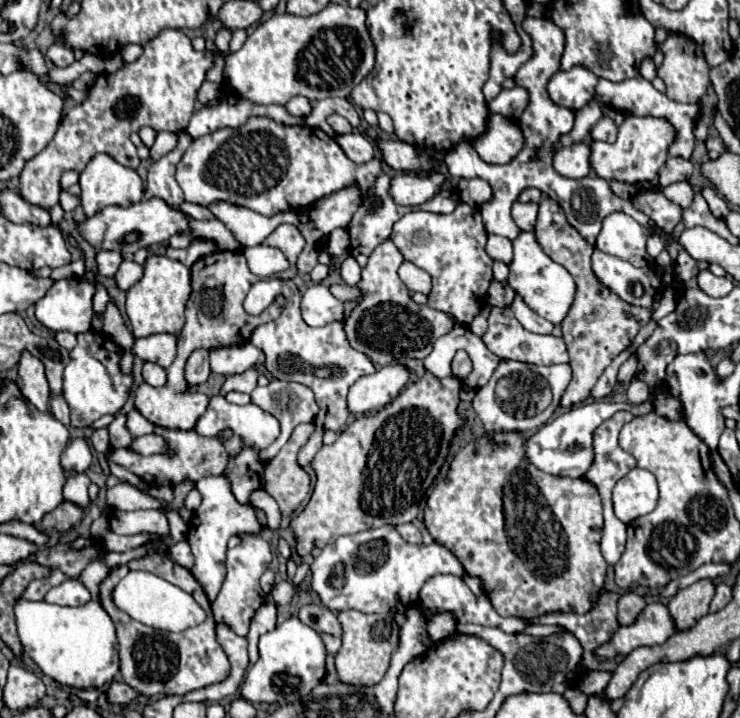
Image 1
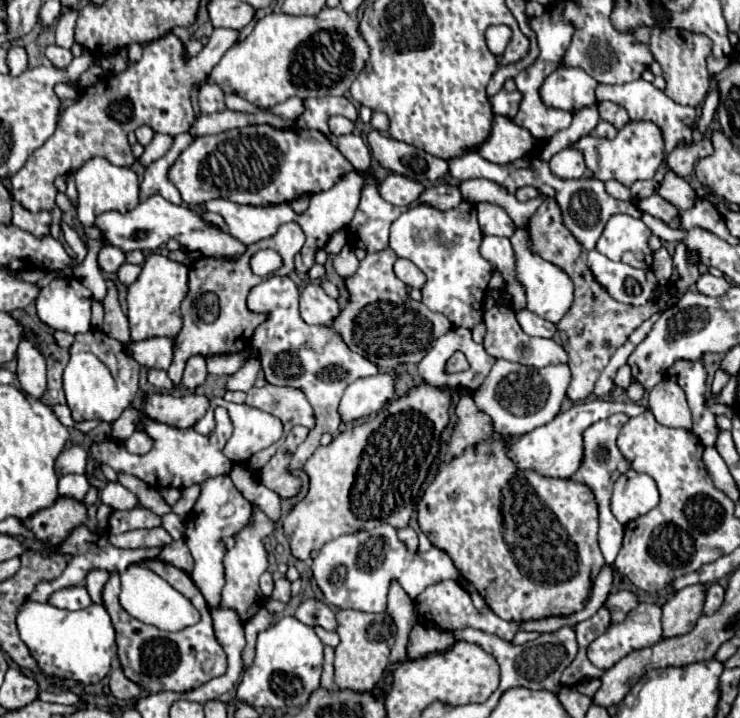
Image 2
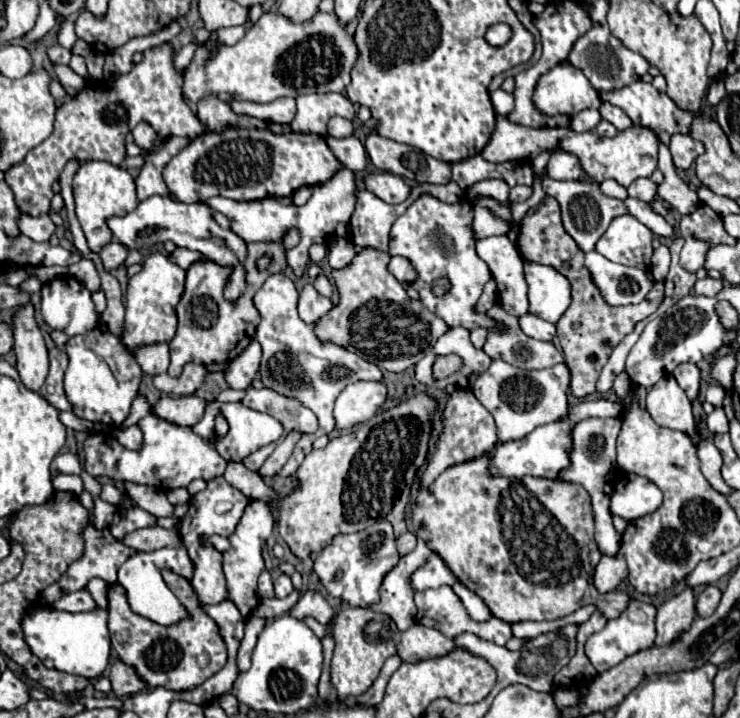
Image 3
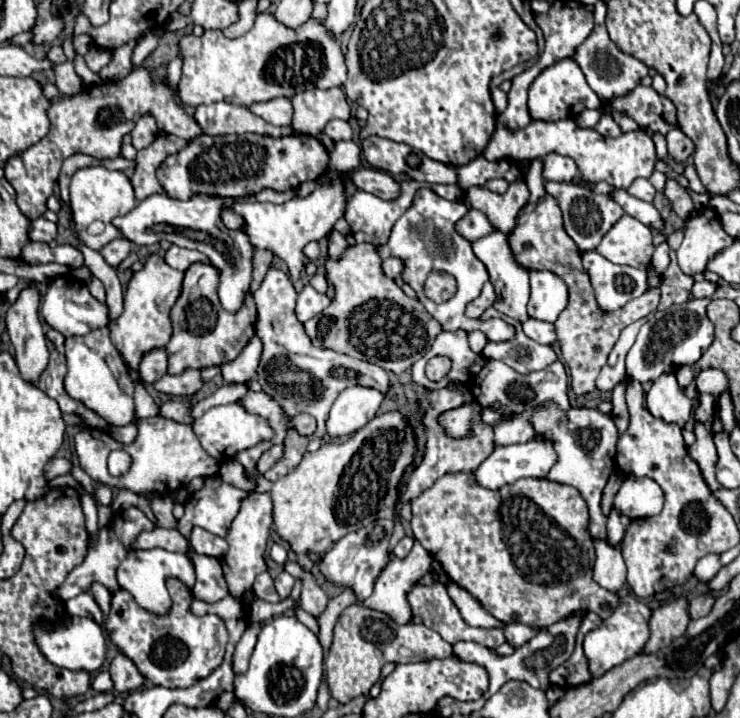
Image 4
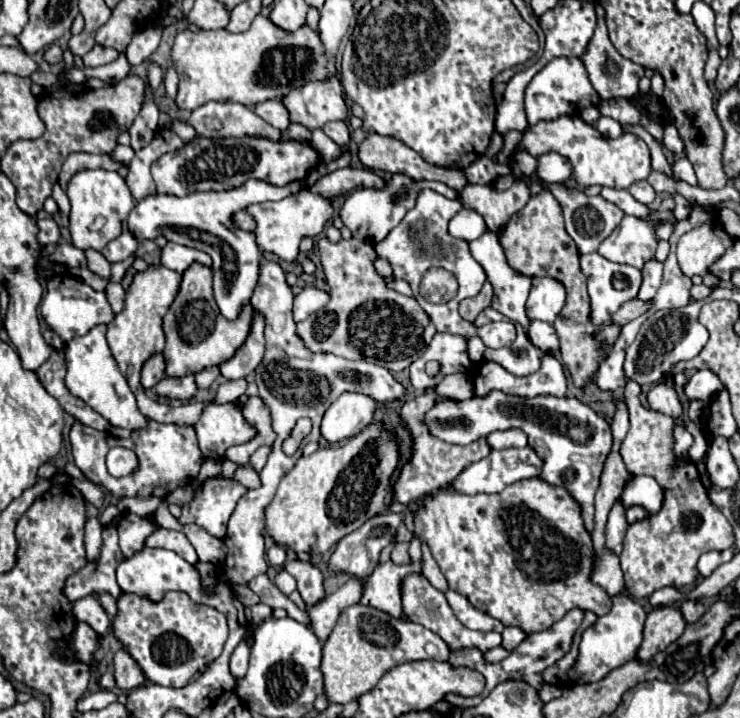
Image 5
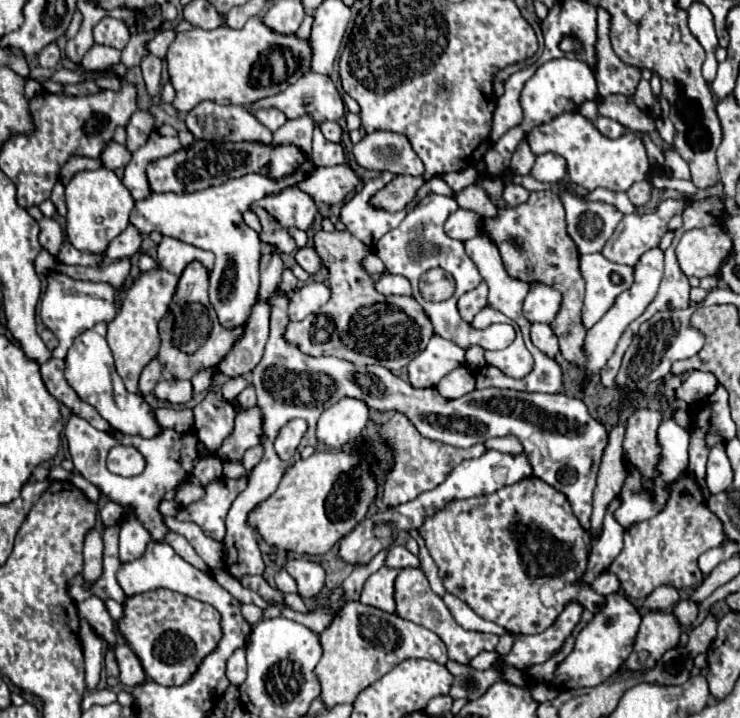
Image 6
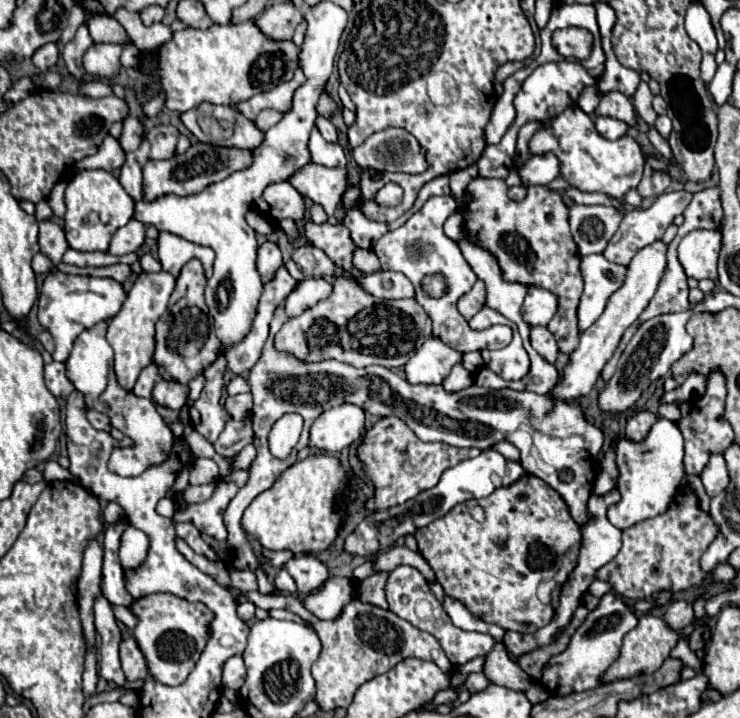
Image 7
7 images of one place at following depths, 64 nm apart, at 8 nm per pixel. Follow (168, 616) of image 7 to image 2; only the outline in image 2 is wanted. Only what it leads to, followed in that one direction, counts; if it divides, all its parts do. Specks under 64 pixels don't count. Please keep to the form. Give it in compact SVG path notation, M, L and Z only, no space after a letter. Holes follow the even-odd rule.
M158 558L154 560L146 560L144 562L150 570L160 570L160 576L174 586L178 592L188 594L188 598L192 600L192 604L200 610L202 620L192 626L192 628L184 628L180 632L162 632L154 626L142 624L136 618L130 618L130 614L118 604L118 592L120 592L120 574L112 574L110 580L104 586L102 598L104 598L104 606L112 618L112 624L116 628L116 644L118 644L118 658L122 664L122 670L126 674L128 680L132 680L134 684L138 684L142 690L156 694L156 692L188 692L192 688L198 688L202 684L206 684L208 680L222 676L226 672L226 654L222 650L222 646L218 644L216 636L214 636L214 628L212 628L212 616L210 616L210 608L202 596L202 592L196 588L196 584L190 580L190 576L180 570L174 568L172 564L160 562Z

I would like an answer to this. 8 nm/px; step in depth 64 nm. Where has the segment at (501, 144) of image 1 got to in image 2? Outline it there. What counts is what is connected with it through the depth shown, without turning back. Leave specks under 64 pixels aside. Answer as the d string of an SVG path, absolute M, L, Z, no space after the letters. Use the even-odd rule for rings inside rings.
M494 116L490 136L476 150L484 160L492 164L508 164L534 150L534 146L536 140L528 130L516 126L506 116Z

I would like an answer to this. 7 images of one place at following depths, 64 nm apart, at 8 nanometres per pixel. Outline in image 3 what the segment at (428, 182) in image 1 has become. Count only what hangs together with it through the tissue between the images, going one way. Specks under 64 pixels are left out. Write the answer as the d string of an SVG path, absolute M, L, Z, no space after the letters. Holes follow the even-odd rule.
M390 172L368 174L364 182L370 192L374 192L378 198L382 198L388 204L402 204L412 192L412 186L406 184L404 178Z

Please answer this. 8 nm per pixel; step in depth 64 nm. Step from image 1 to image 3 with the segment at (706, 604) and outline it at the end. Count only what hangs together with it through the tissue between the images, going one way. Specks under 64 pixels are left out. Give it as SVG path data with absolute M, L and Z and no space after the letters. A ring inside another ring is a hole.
M692 588L682 590L658 608L656 614L656 646L668 644L682 636L696 618L696 594Z

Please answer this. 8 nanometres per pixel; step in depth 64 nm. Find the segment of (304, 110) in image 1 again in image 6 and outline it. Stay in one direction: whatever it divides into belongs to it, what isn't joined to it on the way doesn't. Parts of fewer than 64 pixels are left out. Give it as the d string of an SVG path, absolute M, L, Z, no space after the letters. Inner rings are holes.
M260 108L258 114L256 114L256 118L258 118L264 126L268 126L270 130L276 130L276 128L280 128L280 126L286 122L284 112L280 112L278 108Z

